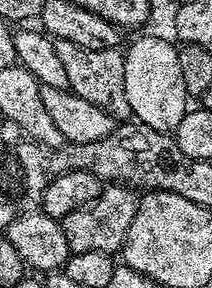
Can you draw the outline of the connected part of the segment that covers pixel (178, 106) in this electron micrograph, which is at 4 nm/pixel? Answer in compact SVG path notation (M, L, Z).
M143 35L131 43L131 48L126 48L123 60L125 61L125 95L129 97L131 114L136 120L149 129L174 132L180 119L184 119L189 110L189 96L185 89L185 77L181 77L181 57L179 47L170 38L162 39L159 35Z

